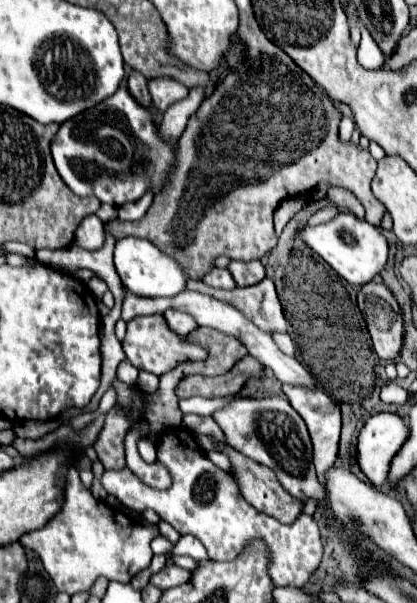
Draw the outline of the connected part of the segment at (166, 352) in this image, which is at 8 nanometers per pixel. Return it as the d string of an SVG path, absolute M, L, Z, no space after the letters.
M153 314L153 316L137 316L137 320L127 322L127 334L123 340L123 350L127 360L145 372L151 374L165 374L169 370L173 370L177 364L181 362L201 362L207 358L207 350L201 348L195 342L187 342L187 338L177 336L175 332L171 332L171 328L165 324L163 314Z

